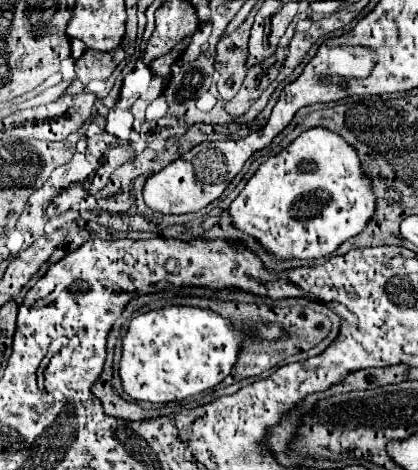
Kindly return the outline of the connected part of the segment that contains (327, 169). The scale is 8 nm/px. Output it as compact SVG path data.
M309 128L295 142L291 142L277 156L265 160L257 172L249 178L241 194L231 202L229 214L233 224L245 234L257 238L275 258L301 258L313 260L329 256L345 240L361 234L371 216L377 210L377 196L371 186L371 178L361 168L357 148L349 146L347 140L341 140L337 132L327 128Z

